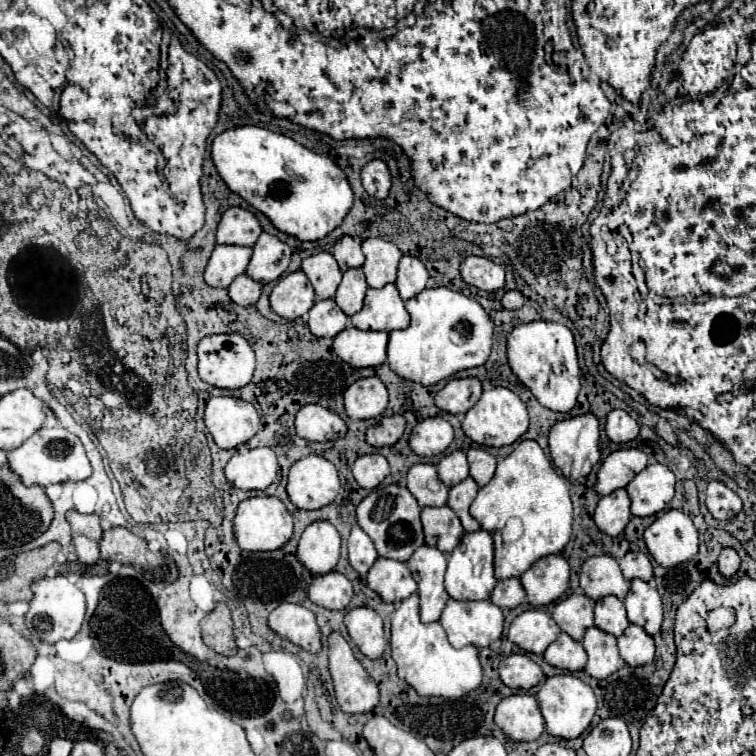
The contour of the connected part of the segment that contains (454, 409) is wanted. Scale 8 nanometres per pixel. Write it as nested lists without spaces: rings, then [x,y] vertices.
[[[477,377],[451,379],[435,397],[439,409],[449,413],[467,413],[481,397],[481,381]]]

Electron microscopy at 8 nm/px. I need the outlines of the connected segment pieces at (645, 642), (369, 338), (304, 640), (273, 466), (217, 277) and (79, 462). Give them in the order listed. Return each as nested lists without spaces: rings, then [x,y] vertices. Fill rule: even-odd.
[[[629,625],[617,641],[619,641],[619,653],[627,665],[637,667],[653,661],[655,643],[653,643],[653,637],[647,635],[643,627]]]
[[[347,327],[333,339],[335,353],[351,367],[375,367],[387,361],[389,335],[385,331],[361,331]]]
[[[281,603],[269,615],[269,627],[277,635],[289,639],[309,653],[321,651],[321,629],[315,621],[315,613],[305,609],[303,605]]]
[[[269,447],[241,449],[229,459],[225,477],[237,489],[263,491],[277,477],[277,455]]]
[[[217,245],[205,267],[205,281],[211,287],[229,287],[237,275],[245,273],[251,255],[251,247]]]
[[[43,427],[33,437],[29,437],[21,447],[9,453],[11,469],[21,477],[25,485],[47,487],[65,481],[83,481],[91,477],[91,463],[83,449],[83,443],[77,435],[69,433],[65,427]]]

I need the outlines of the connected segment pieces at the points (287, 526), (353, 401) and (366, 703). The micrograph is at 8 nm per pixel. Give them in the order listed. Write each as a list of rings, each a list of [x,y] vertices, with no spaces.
[[[249,497],[239,503],[235,515],[235,537],[245,551],[275,551],[293,535],[293,521],[287,507],[277,497]]]
[[[363,377],[345,391],[345,411],[351,419],[379,417],[387,407],[387,387],[379,377]]]
[[[329,635],[329,671],[333,671],[333,685],[335,685],[335,697],[343,713],[369,713],[379,705],[379,687],[371,679],[371,675],[363,669],[363,665],[355,659],[349,643],[339,635]]]

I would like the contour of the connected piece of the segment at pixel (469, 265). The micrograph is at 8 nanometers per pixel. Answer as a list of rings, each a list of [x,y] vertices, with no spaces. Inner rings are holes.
[[[467,257],[461,263],[461,277],[465,283],[475,285],[483,291],[497,291],[505,285],[505,269],[503,265],[493,263],[485,257]]]

